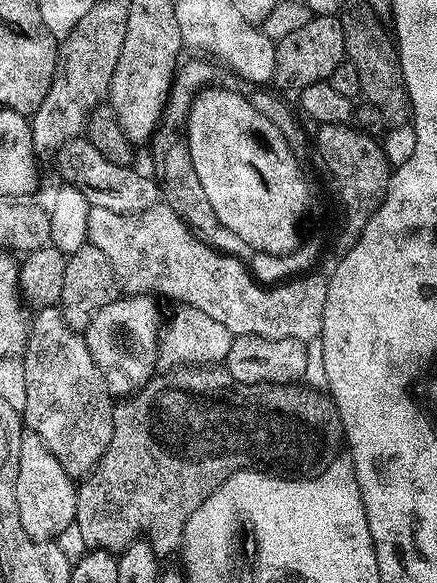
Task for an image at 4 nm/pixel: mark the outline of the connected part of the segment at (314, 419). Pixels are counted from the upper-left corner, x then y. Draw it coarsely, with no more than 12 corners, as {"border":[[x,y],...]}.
{"border":[[307,384],[116,401],[78,483],[84,547],[166,556],[229,476],[314,478],[340,453]]}

